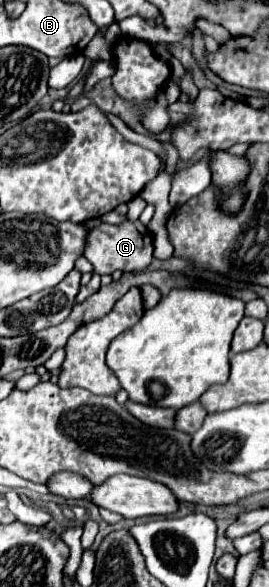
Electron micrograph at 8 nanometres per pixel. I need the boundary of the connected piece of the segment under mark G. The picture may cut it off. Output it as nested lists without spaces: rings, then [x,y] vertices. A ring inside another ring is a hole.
[[[122,222],[118,226],[112,224],[100,224],[90,230],[86,244],[84,244],[84,256],[94,266],[94,272],[98,274],[112,274],[114,270],[122,272],[140,272],[144,270],[152,260],[152,232],[140,222]]]

